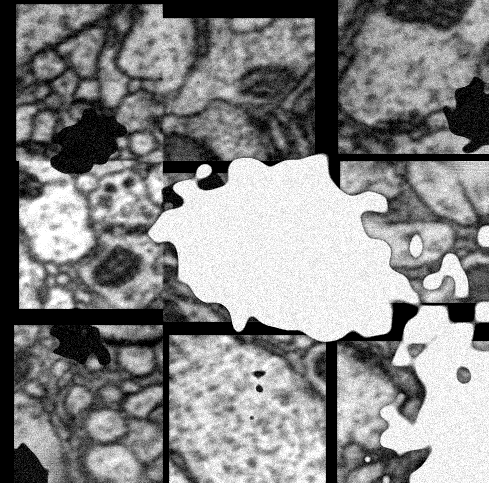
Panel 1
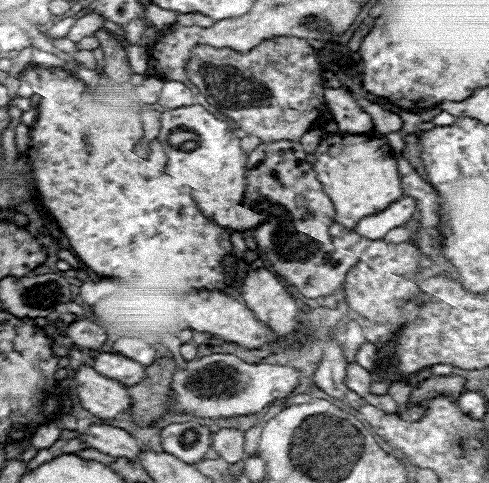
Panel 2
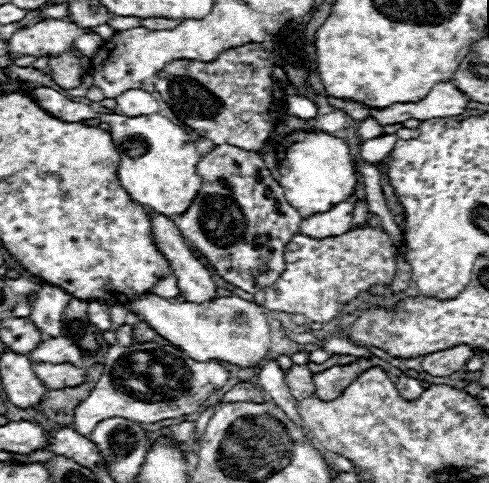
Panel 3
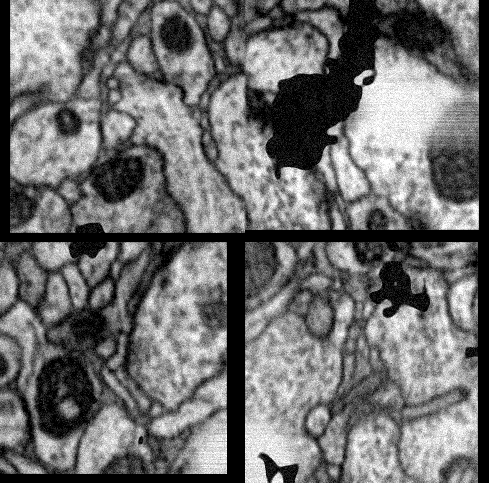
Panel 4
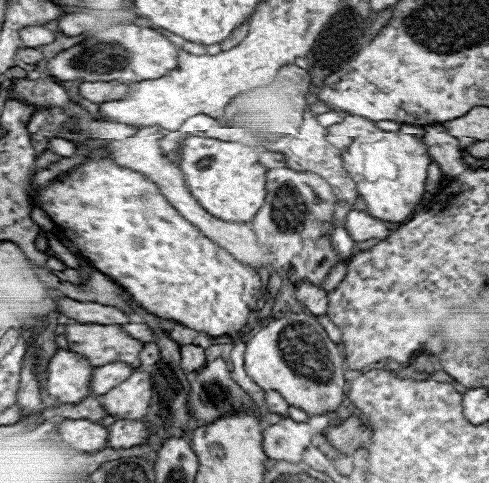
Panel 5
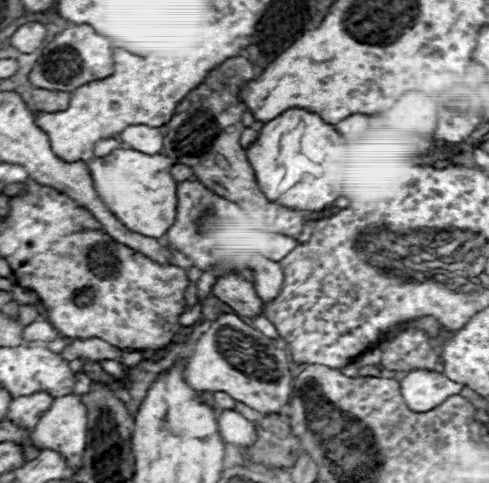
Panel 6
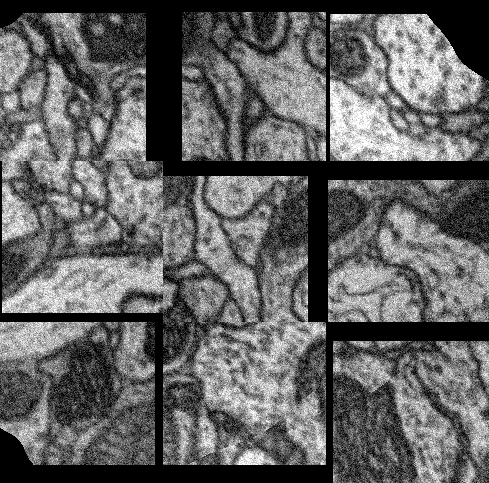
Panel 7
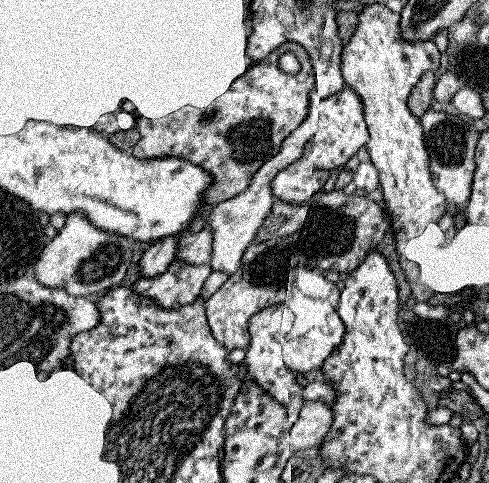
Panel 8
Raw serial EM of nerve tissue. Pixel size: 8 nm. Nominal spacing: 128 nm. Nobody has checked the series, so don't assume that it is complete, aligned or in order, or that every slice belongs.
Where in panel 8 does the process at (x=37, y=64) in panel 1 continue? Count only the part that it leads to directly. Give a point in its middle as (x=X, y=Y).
(x=467, y=102)

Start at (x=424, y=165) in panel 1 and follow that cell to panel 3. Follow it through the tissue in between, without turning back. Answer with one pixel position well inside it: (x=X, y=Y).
(x=196, y=285)

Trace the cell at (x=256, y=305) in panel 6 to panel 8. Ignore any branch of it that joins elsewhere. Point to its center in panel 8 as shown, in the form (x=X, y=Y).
(x=194, y=247)

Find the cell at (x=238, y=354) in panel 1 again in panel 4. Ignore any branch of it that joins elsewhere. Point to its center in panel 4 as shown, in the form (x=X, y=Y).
(x=20, y=30)

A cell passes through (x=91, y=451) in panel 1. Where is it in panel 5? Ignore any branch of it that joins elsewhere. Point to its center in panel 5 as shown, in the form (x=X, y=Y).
(x=68, y=377)

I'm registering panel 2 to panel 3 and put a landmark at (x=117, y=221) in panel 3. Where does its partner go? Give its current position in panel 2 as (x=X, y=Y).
(x=181, y=226)

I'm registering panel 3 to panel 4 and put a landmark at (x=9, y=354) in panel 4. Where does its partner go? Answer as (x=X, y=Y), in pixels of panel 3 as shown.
(x=108, y=431)

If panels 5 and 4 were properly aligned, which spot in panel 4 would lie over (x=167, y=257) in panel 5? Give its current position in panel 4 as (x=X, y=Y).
(x=194, y=316)

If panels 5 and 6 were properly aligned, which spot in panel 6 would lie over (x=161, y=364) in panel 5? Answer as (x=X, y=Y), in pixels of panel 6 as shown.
(x=89, y=382)

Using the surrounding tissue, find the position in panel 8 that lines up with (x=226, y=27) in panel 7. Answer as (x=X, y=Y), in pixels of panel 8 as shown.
(x=371, y=20)

